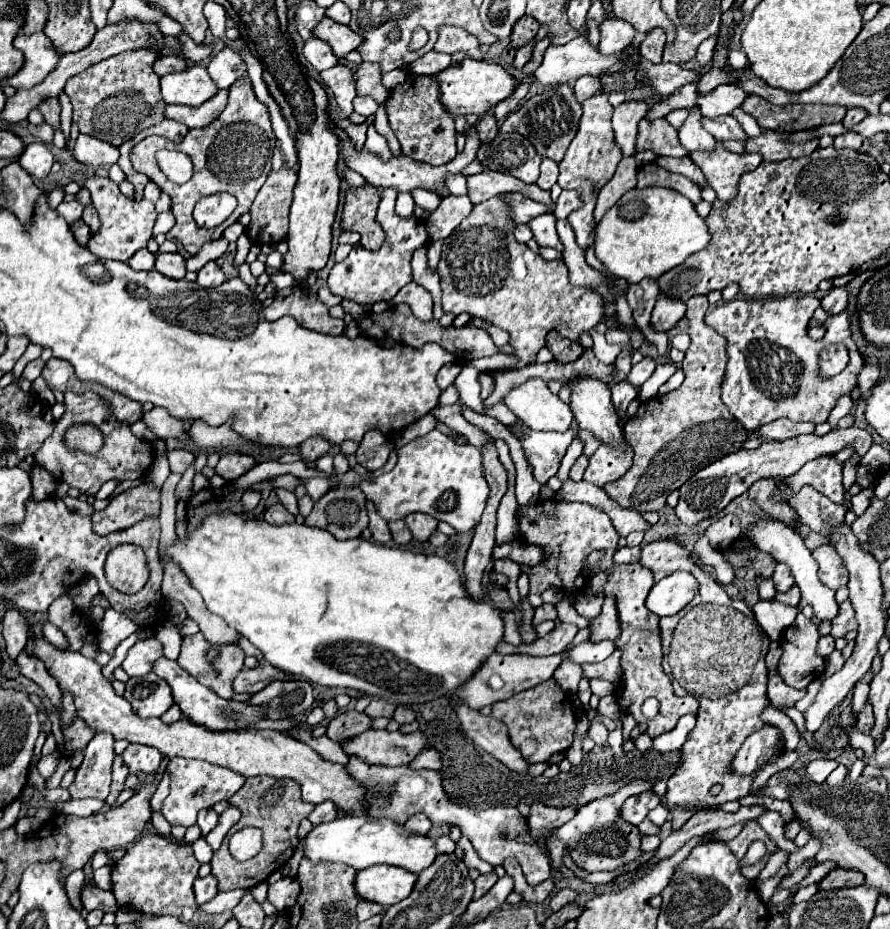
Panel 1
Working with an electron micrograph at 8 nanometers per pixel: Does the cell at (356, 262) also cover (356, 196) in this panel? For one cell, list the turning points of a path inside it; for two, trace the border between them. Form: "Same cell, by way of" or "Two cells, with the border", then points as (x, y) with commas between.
Two cells, with the border (361, 243), (365, 249), (379, 250), (382, 242), (385, 240), (385, 232), (376, 218), (377, 209), (381, 202), (380, 190)

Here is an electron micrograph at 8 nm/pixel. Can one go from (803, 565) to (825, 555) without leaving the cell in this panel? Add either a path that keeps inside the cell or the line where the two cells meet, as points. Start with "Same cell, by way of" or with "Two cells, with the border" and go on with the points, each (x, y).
Two cells, with the border (812, 552), (813, 559), (818, 563), (818, 576), (820, 577), (821, 583), (824, 583), (827, 587), (836, 590)

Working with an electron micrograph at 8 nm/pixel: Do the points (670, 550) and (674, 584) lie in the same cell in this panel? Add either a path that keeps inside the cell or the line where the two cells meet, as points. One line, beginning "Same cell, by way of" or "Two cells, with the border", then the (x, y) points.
Two cells, with the border (654, 583), (658, 583), (661, 579), (677, 571), (688, 571), (698, 581), (698, 591), (695, 598), (680, 613), (662, 618)

